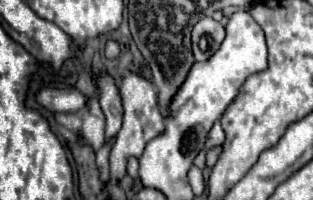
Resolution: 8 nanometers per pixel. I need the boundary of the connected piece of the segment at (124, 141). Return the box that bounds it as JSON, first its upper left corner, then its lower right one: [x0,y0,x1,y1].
[110,72,164,180]

